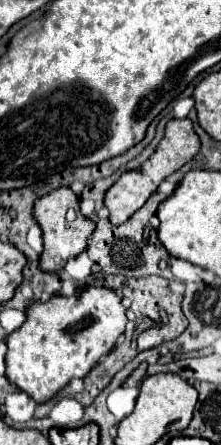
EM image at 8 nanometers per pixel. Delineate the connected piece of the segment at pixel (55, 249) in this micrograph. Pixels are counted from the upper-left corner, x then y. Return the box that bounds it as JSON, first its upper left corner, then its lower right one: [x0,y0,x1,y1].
[34,186,96,272]

